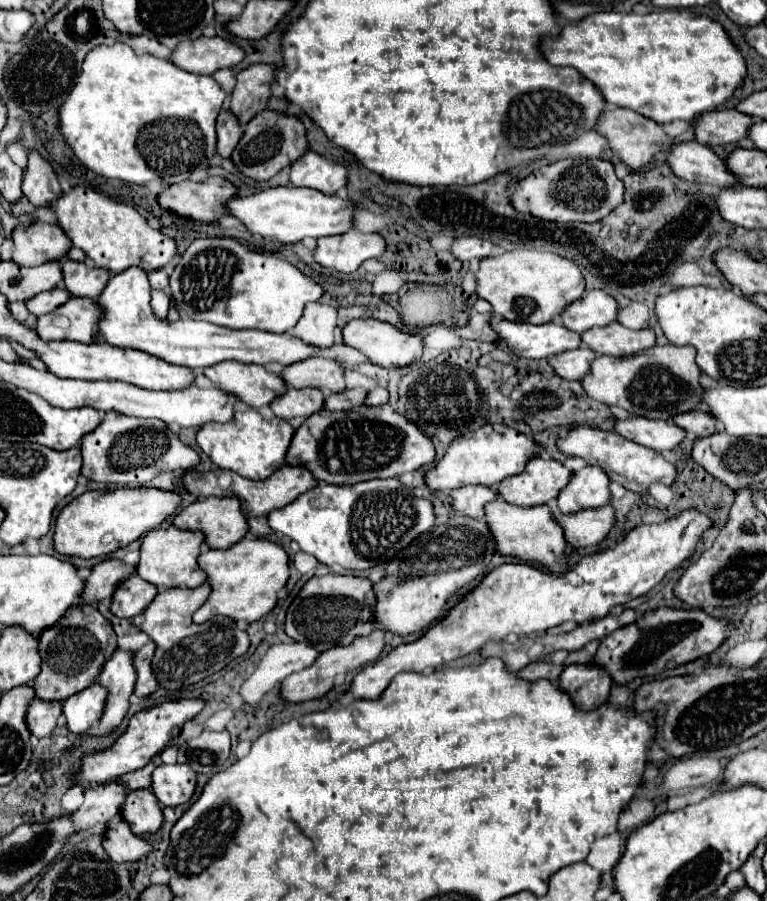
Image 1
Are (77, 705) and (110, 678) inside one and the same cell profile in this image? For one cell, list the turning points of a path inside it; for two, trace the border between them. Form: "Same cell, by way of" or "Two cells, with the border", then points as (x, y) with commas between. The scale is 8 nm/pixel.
Two cells, with the border (82, 735), (90, 728), (93, 728), (93, 725), (99, 724), (100, 718), (104, 714), (105, 699), (108, 697), (108, 693), (97, 681)

